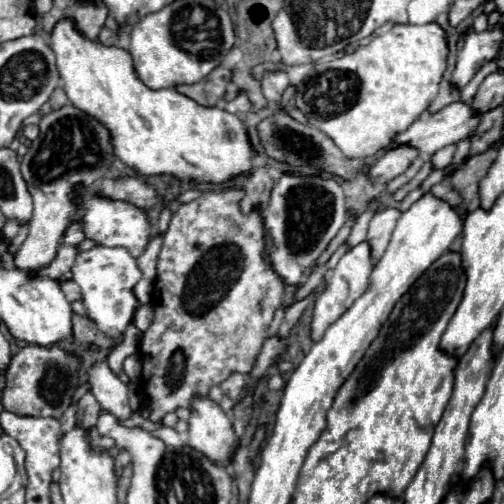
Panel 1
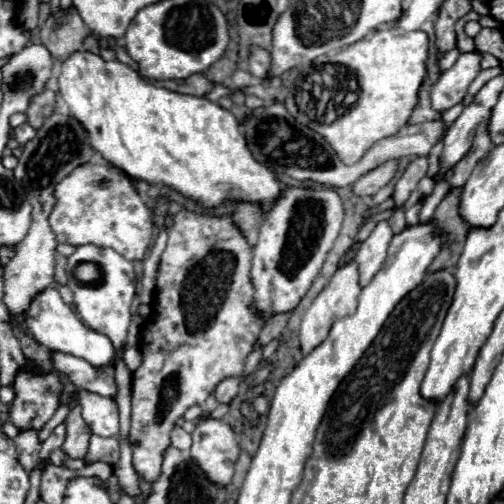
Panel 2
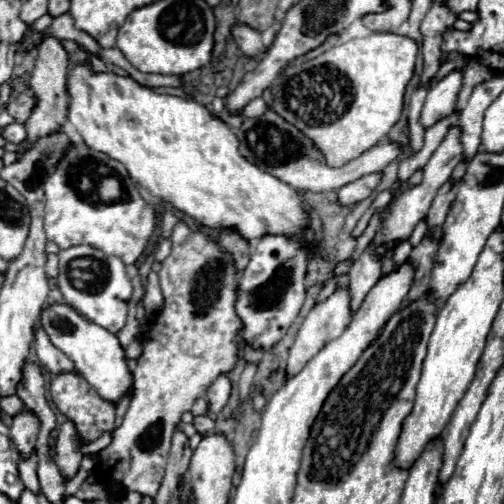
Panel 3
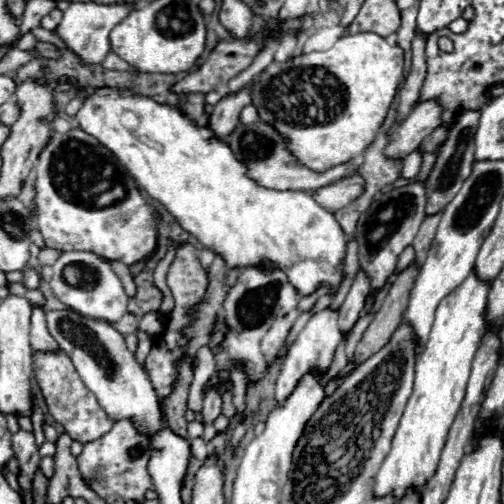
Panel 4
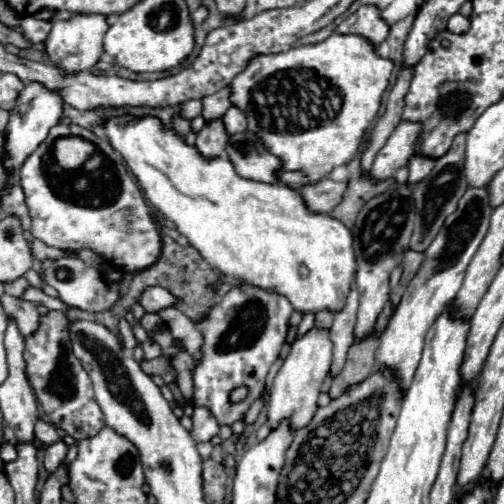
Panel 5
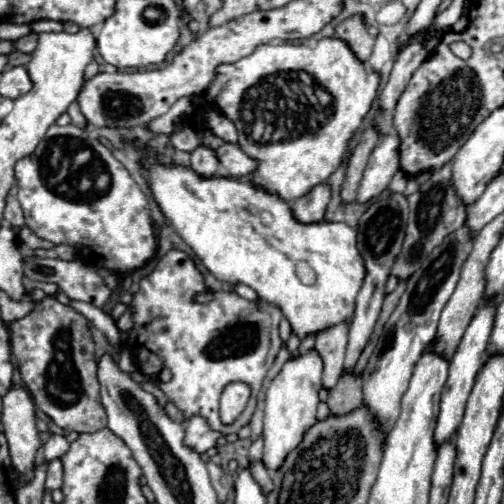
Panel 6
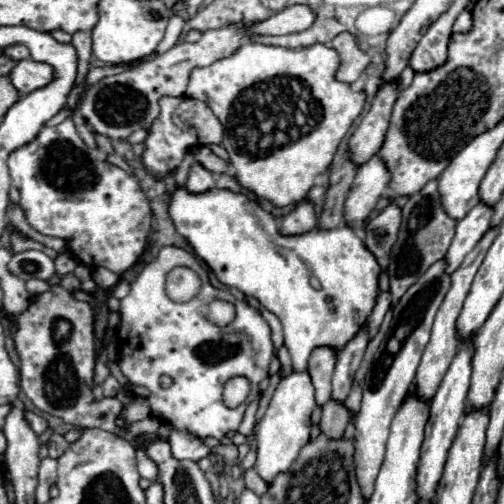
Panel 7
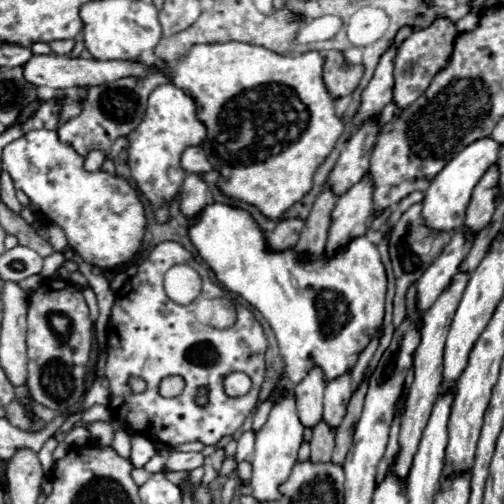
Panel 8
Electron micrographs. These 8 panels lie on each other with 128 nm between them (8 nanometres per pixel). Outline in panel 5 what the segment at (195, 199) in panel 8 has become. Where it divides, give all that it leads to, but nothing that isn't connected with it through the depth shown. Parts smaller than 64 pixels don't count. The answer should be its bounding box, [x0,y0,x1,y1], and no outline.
[196,118,228,158]

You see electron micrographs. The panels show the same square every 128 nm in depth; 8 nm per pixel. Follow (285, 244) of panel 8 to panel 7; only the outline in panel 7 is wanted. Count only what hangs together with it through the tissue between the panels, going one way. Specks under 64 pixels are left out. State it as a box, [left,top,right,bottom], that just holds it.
[280,200,318,234]

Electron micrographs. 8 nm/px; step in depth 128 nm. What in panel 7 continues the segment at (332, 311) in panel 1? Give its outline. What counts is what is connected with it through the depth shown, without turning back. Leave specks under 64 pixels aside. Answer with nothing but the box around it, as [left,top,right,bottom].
[256,370,316,484]

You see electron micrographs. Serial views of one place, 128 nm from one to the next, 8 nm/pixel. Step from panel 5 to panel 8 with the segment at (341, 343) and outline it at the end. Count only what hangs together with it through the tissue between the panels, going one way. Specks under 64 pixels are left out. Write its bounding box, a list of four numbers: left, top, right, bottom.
[296,368,326,426]

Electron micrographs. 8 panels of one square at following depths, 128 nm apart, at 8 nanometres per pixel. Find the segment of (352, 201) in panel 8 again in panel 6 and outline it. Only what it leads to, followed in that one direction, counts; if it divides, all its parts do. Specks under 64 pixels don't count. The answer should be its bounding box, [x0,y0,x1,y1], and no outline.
[356,134,400,202]

